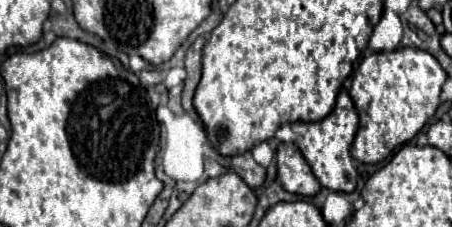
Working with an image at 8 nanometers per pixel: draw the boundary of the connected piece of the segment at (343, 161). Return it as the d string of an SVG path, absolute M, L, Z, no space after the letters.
M341 91L337 95L337 105L325 119L317 121L317 123L297 121L291 125L291 129L299 135L297 147L303 153L303 157L307 159L307 163L311 165L311 171L317 177L317 181L321 183L321 187L327 187L327 189L339 191L339 193L351 193L355 189L357 169L355 169L353 157L351 157L351 143L355 139L357 127L359 127L359 119L357 119L355 103L347 91Z

